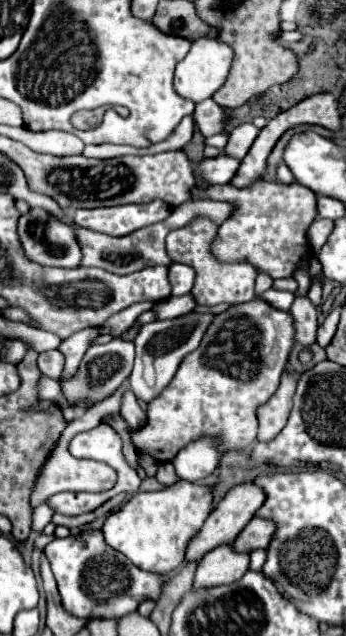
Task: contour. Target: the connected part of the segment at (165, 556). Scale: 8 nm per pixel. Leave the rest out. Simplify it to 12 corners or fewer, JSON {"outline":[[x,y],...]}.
{"outline":[[209,487],[133,495],[105,519],[107,545],[163,575],[209,517]]}

